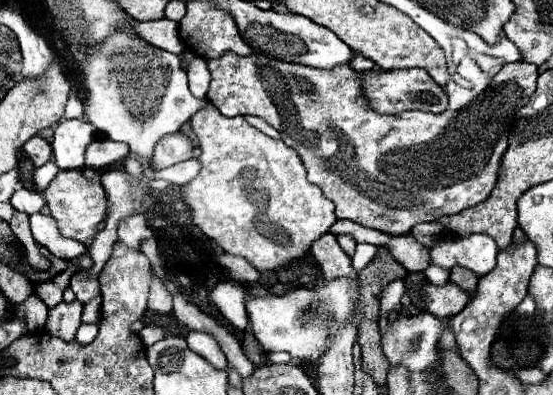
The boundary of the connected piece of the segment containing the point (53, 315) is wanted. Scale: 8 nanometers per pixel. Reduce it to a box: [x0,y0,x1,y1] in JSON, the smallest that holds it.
[45,299,83,341]

